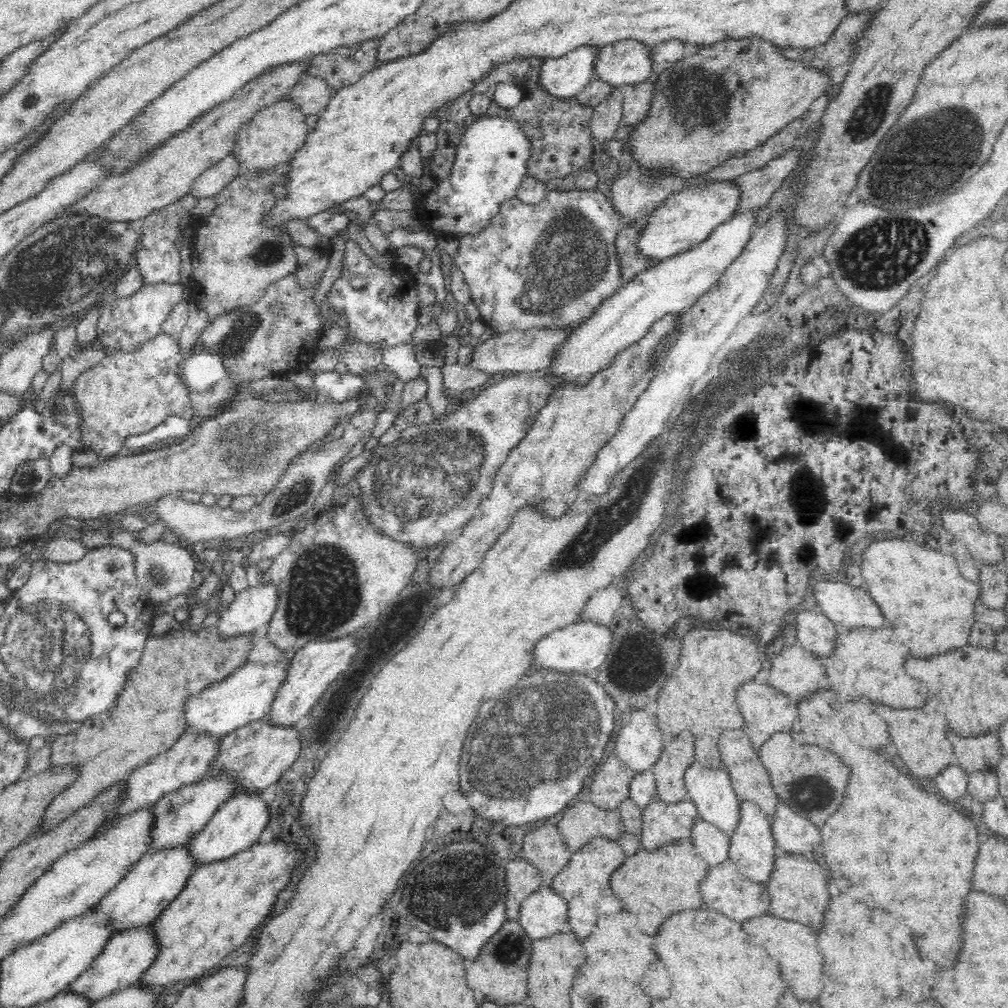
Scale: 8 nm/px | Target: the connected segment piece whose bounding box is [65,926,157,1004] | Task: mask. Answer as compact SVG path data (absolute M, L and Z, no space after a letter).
M149 926L130 928L130 930L120 934L114 934L104 944L100 954L96 956L92 964L88 966L88 969L82 972L76 980L68 984L65 992L68 992L69 995L80 997L90 1004L98 1002L111 996L116 991L122 991L137 985L140 976L150 968L156 953L157 944Z

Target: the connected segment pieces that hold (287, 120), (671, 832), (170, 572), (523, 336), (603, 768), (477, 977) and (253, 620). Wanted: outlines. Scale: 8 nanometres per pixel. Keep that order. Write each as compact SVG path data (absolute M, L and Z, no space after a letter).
M284 98L257 112L240 129L232 154L238 159L242 171L269 170L280 162L289 161L294 152L304 146L307 134L306 115L294 101Z
M657 797L641 809L641 845L654 850L668 842L690 837L697 818L696 805L689 798L667 803Z
M118 529L113 536L112 545L122 546L132 549L136 558L136 576L140 585L142 585L146 596L150 602L162 602L170 600L182 592L186 592L194 582L197 582L198 572L195 561L185 550L175 544L170 544L164 540L156 540L152 544L135 541L132 535L126 534L122 529Z
M559 328L528 329L528 332L505 332L495 335L488 340L476 343L474 350L470 352L468 367L486 374L488 377L506 371L519 373L544 371L549 367L552 352L567 337L568 331L560 332Z
M616 754L604 759L590 774L591 801L601 809L618 809L622 800L629 796L628 785L636 774L626 761Z
M507 919L501 924L500 930L484 943L484 946L474 959L473 967L468 969L465 974L467 986L470 989L474 992L481 992L488 1000L496 1002L499 1006L526 1002L526 996L528 994L528 974L527 966L522 960L529 960L528 956L531 955L530 940L528 938L522 938L522 952L516 956L514 962L502 960L502 956L498 956L498 946L502 946L504 938L510 936L510 934L520 934L520 932L522 932L522 927L518 921Z
M272 583L235 593L228 606L218 611L219 636L223 640L251 636L260 626L269 622L276 603L277 588Z

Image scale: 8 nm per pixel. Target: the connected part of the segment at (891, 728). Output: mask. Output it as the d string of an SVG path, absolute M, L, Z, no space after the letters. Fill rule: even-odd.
M884 704L874 706L874 710L884 718L886 726L888 726L888 734L890 740L902 760L902 764L912 772L920 777L933 780L938 777L946 766L955 764L953 757L953 750L951 749L950 741L945 735L948 729L946 718L946 711L941 705L937 705L933 710L926 710L926 708L906 708L906 710L896 710ZM930 726L930 730L928 730ZM934 726L934 728L932 728ZM930 734L930 736L928 736Z

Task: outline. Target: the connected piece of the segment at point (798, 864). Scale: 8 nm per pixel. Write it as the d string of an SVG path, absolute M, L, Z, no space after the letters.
M784 852L782 856L775 856L772 872L765 883L769 896L769 912L816 928L822 922L822 914L828 902L826 878L830 877L810 855Z

